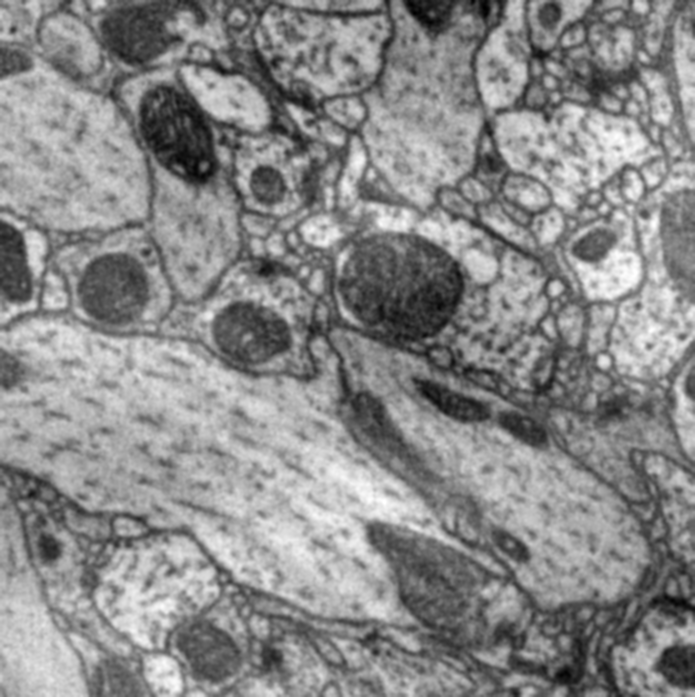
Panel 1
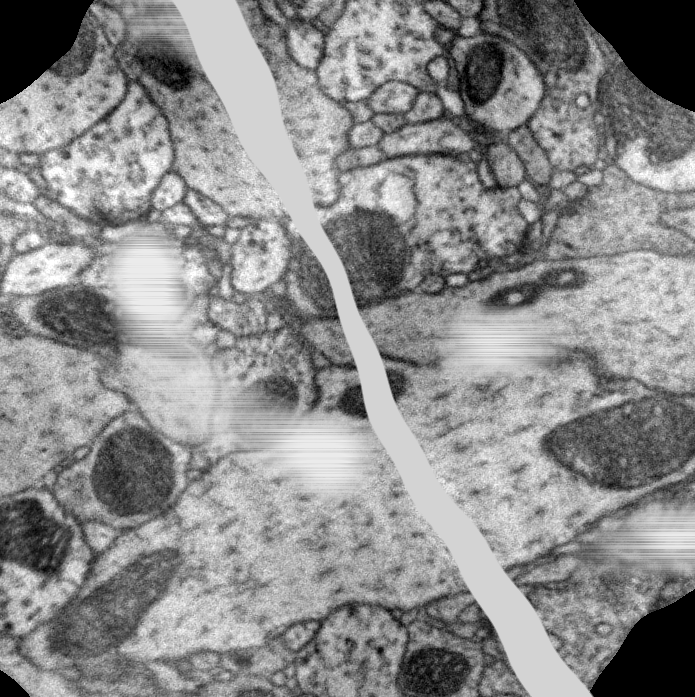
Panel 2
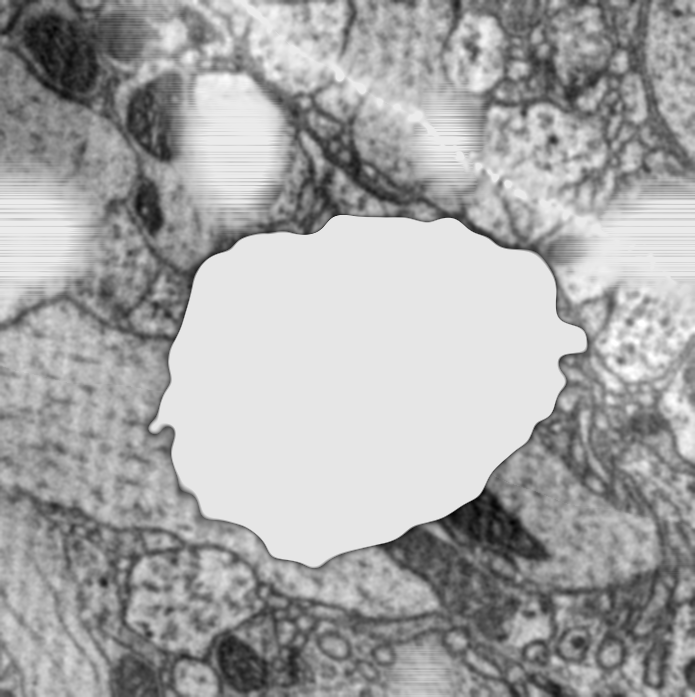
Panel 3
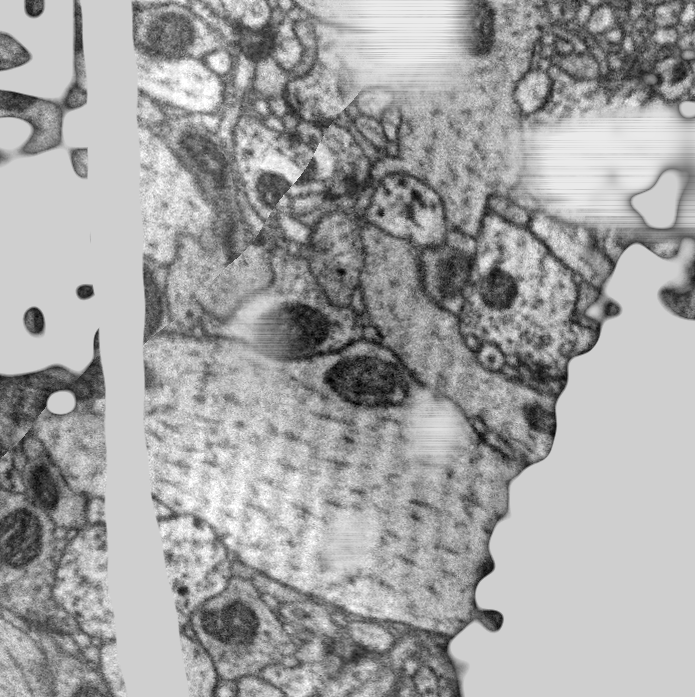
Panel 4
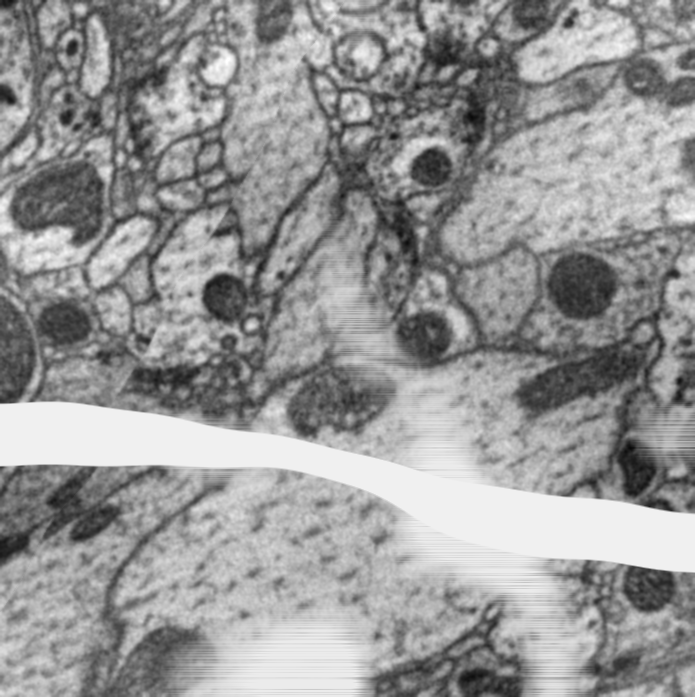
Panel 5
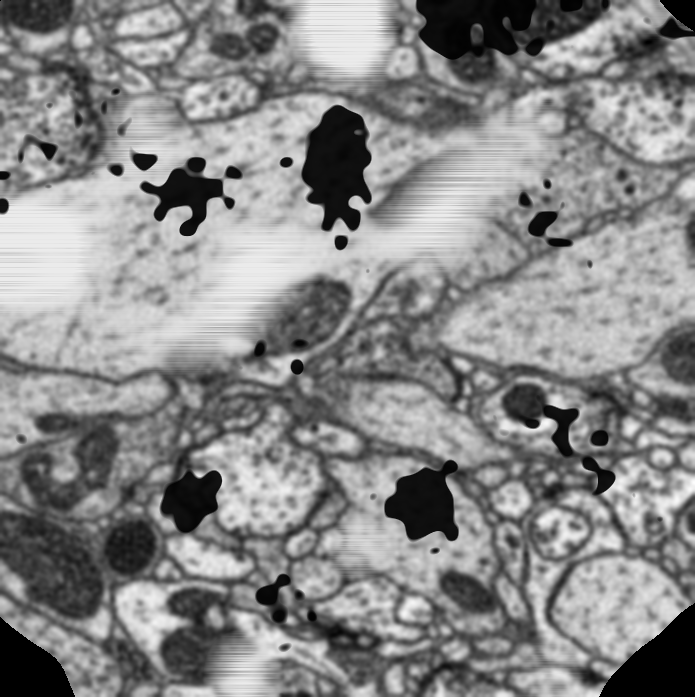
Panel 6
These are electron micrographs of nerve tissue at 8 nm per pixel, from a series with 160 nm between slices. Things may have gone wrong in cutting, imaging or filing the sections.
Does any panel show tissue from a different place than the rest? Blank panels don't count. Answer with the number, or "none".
none

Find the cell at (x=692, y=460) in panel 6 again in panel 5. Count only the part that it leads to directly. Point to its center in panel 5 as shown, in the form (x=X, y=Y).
(x=523, y=18)

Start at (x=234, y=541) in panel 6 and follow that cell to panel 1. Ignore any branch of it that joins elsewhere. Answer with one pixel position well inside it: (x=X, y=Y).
(x=571, y=321)

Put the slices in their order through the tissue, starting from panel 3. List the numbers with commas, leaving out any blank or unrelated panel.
3, 1, 2, 4, 5, 6

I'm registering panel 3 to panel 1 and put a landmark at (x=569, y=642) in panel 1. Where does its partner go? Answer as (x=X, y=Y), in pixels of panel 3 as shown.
(x=597, y=654)

